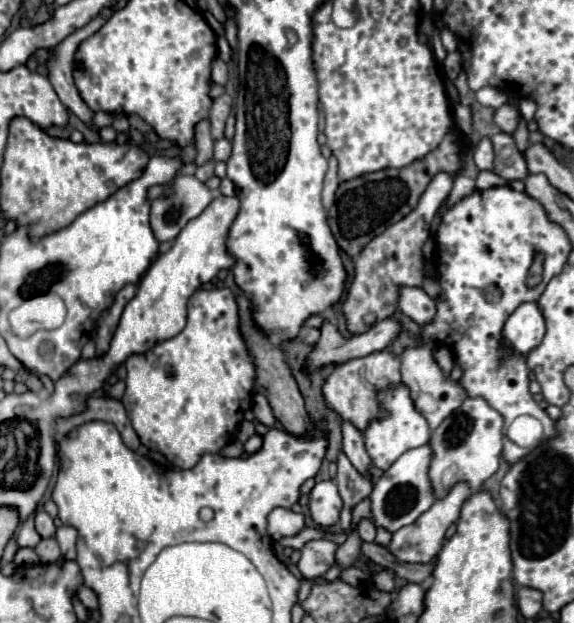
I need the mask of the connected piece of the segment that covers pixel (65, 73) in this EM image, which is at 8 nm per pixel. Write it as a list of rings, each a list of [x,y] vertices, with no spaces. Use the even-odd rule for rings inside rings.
[[[95,18],[93,22],[89,22],[89,26],[77,30],[77,34],[71,34],[69,38],[65,38],[53,52],[53,58],[49,60],[49,80],[59,96],[59,100],[73,112],[77,114],[77,118],[89,126],[91,130],[99,132],[93,126],[93,112],[91,108],[83,102],[83,98],[79,96],[75,82],[73,82],[73,56],[77,46],[87,40],[89,36],[93,36],[103,24],[107,22],[107,18]]]

